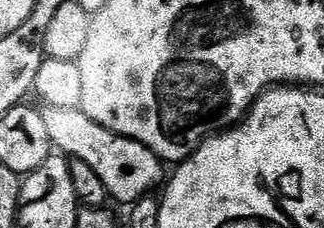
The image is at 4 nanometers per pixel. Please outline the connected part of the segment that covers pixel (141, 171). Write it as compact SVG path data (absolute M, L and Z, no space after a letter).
M41 107L44 128L48 128L48 140L57 153L71 160L84 160L96 171L104 183L107 195L118 202L133 204L151 193L158 181L161 183L164 163L144 144L120 136L91 120L82 109Z

